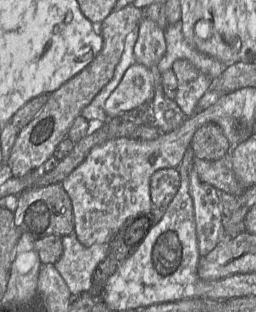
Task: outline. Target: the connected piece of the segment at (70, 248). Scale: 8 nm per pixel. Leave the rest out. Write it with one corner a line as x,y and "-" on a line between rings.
137,216
128,220
108,242
86,247
79,242
75,234
61,237
63,253
54,264
73,296
92,294
99,296
106,280
137,249
149,231
160,221
146,216

